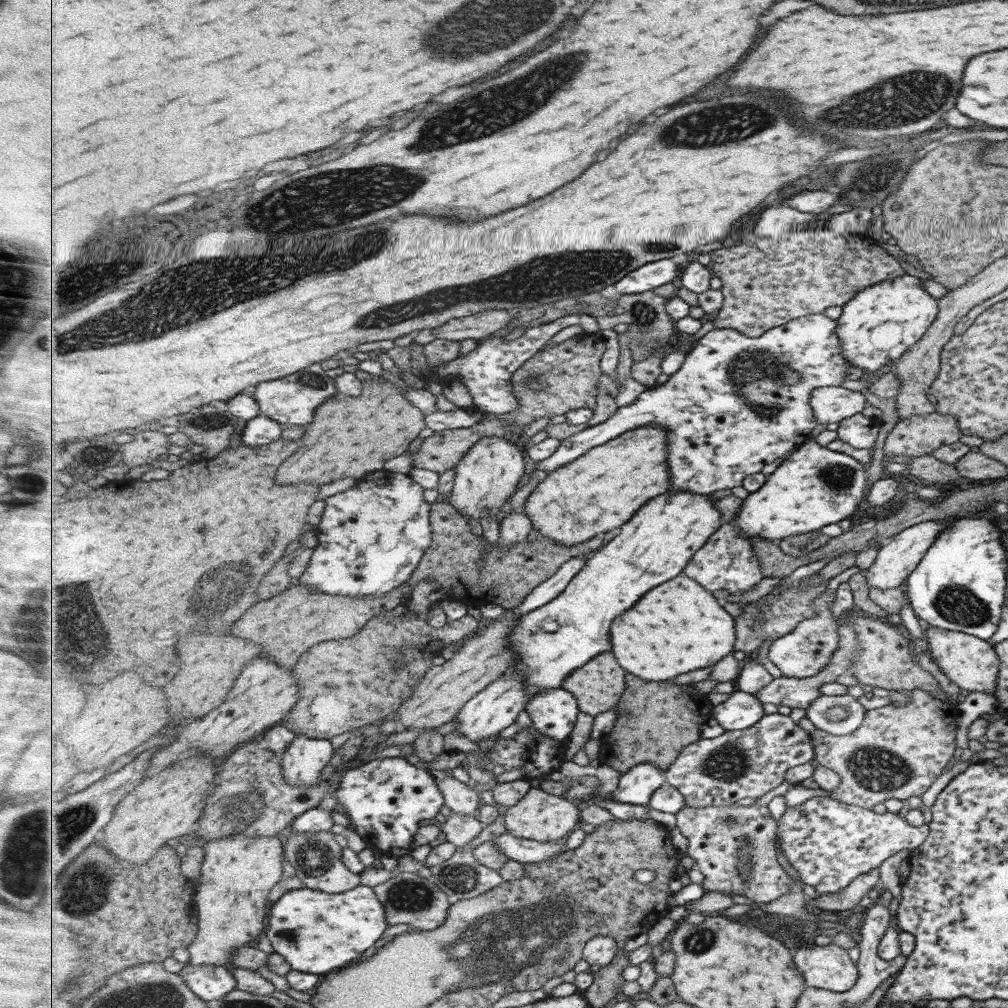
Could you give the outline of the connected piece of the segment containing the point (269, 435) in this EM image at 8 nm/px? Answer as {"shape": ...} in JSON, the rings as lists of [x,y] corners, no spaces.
{"shape":[[[259,415],[247,422],[237,444],[249,447],[266,445],[279,439],[281,432],[283,432],[283,426],[279,421],[269,418],[267,415]]]}

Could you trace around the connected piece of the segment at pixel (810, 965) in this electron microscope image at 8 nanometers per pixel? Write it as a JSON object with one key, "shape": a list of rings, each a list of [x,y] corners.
{"shape":[[[835,944],[801,948],[797,950],[794,959],[808,986],[845,992],[856,984],[857,972],[847,952]]]}

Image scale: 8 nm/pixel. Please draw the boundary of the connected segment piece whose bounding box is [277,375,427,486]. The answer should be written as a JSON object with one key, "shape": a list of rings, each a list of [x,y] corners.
{"shape":[[[371,375],[371,377],[372,380],[363,382],[364,394],[359,399],[344,398],[342,394],[339,394],[316,411],[313,421],[308,424],[305,433],[299,439],[301,447],[297,449],[297,453],[293,454],[293,458],[289,458],[281,466],[281,470],[277,474],[277,484],[281,484],[281,486],[303,484],[303,482],[309,484],[313,480],[313,484],[323,486],[323,484],[341,480],[343,476],[345,479],[361,479],[367,474],[383,470],[386,462],[405,454],[411,448],[412,442],[419,440],[421,430],[427,428],[423,410],[419,410],[407,402],[407,398],[401,394],[401,391],[405,391],[404,389],[382,380],[380,376]]]}

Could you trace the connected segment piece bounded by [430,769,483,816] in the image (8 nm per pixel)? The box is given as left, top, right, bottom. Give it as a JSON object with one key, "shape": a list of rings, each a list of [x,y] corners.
{"shape":[[[430,770],[445,795],[446,810],[465,816],[478,816],[483,805],[480,793],[467,783],[459,782],[443,770]]]}

